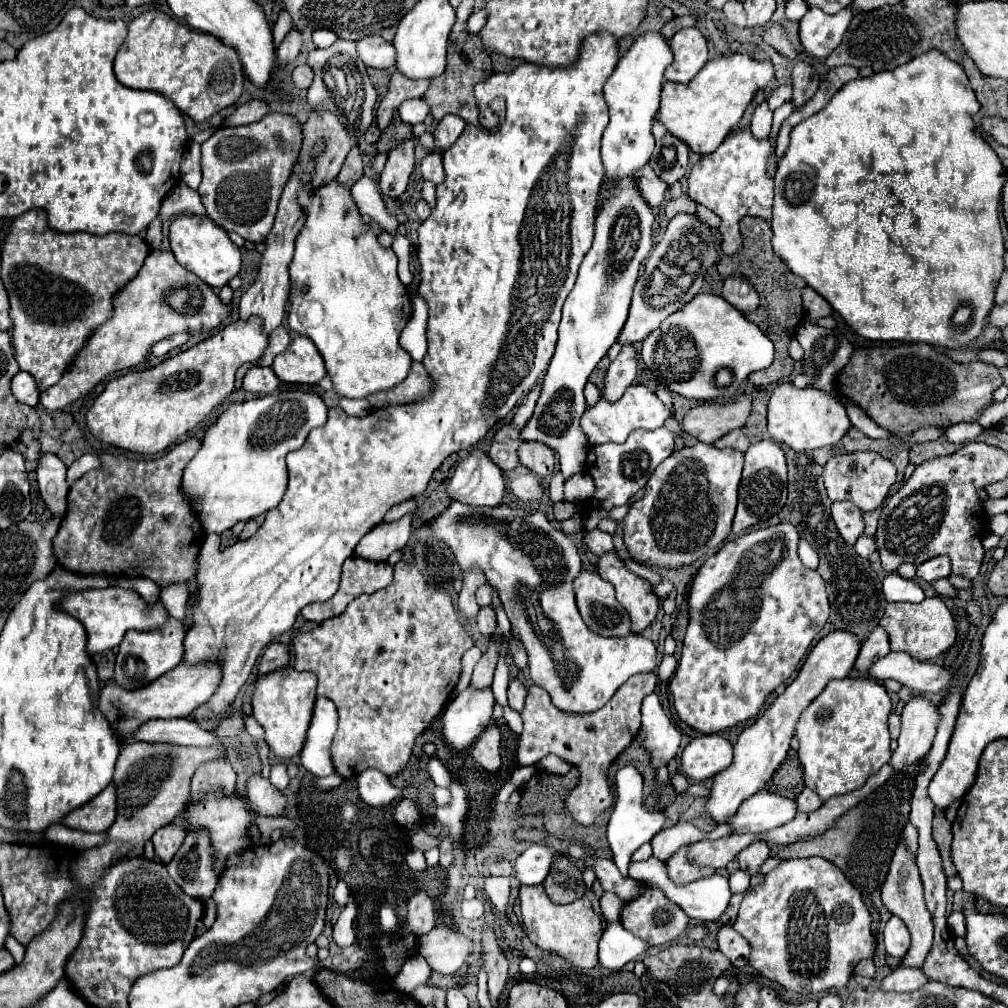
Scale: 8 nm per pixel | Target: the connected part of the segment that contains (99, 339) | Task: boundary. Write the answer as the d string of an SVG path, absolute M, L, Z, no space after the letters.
M161 249L149 253L137 279L133 279L113 301L113 317L101 325L101 329L97 329L95 337L89 339L85 357L81 357L81 361L77 361L77 365L65 373L65 381L61 381L61 385L41 391L39 403L47 411L57 411L73 403L81 395L89 393L109 373L139 365L147 355L147 347L155 341L175 333L209 333L211 329L217 329L227 317L231 317L233 311L231 303L223 303L217 293L205 285L205 281L179 265L171 251Z

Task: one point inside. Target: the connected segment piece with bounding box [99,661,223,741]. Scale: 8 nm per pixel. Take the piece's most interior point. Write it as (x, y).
(177, 694)

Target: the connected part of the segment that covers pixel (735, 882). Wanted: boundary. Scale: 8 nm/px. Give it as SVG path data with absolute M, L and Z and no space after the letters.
M737 871L737 873L729 875L729 885L731 885L731 891L733 891L733 893L743 893L743 891L747 891L747 889L749 889L749 873Z

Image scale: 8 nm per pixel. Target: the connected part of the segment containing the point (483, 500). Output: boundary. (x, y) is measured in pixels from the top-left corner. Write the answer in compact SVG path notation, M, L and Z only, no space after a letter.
M475 449L457 465L447 493L451 499L473 507L497 507L503 503L505 493L503 473L481 449Z

